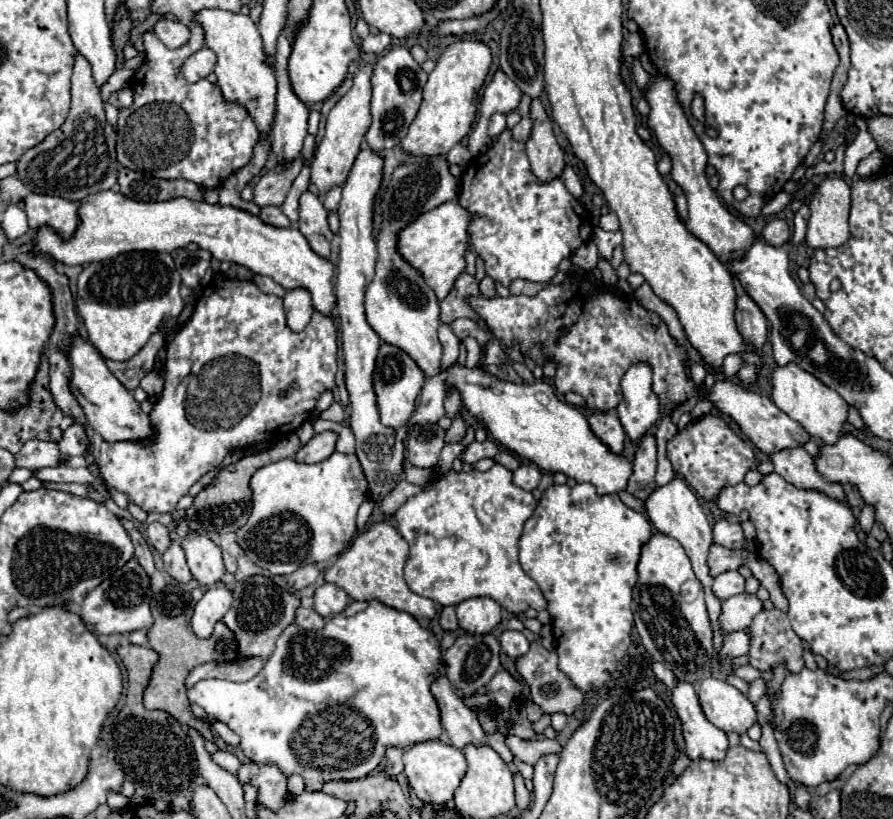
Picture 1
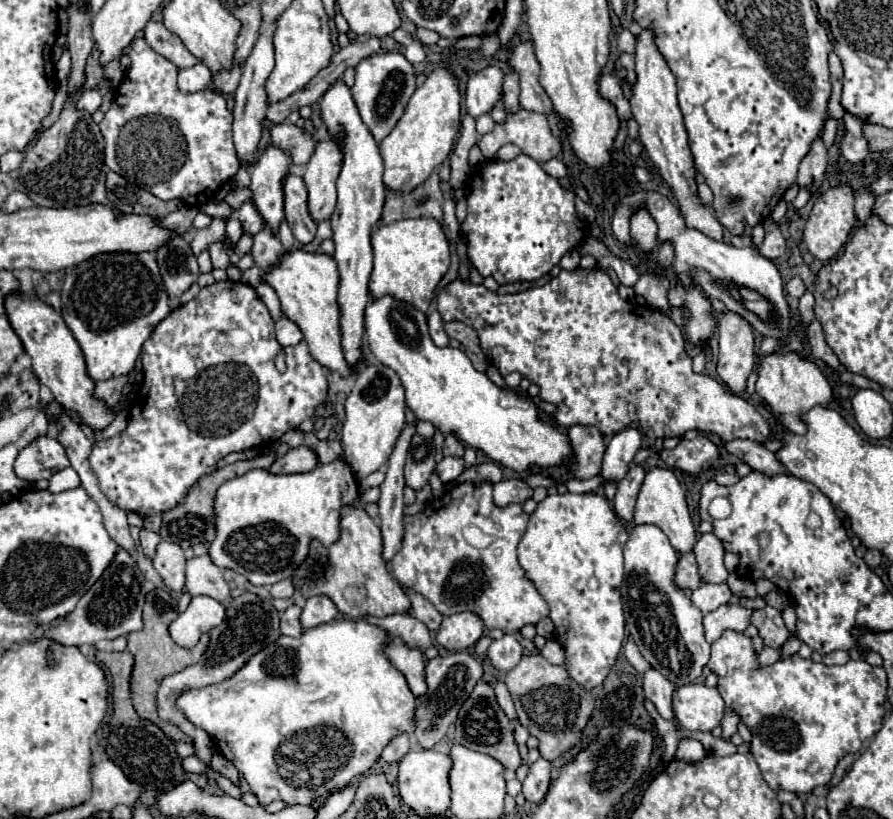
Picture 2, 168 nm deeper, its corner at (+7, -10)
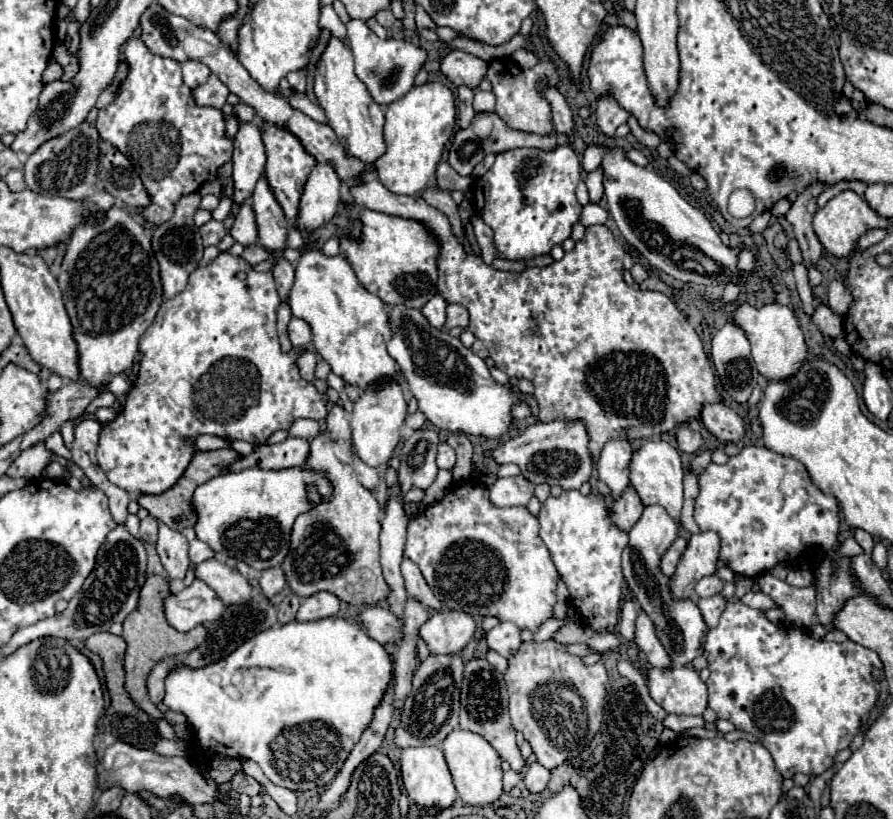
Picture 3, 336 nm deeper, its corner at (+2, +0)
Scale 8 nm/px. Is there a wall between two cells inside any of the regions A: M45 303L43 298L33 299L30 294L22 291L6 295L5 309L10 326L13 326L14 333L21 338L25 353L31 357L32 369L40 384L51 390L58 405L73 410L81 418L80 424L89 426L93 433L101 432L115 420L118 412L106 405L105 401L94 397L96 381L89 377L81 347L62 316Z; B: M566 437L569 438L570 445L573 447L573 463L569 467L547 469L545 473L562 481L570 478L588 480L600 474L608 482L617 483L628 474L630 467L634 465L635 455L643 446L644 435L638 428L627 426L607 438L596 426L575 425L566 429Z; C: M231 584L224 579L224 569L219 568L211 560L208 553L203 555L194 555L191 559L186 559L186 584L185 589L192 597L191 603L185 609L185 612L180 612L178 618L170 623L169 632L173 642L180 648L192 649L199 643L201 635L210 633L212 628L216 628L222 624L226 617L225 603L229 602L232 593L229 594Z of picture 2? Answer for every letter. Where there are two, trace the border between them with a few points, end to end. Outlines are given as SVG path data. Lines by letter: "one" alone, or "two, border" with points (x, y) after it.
A: one
B: two, border (607, 438), (605, 440), (600, 473)
C: two, border (191, 596), (209, 595), (224, 604)

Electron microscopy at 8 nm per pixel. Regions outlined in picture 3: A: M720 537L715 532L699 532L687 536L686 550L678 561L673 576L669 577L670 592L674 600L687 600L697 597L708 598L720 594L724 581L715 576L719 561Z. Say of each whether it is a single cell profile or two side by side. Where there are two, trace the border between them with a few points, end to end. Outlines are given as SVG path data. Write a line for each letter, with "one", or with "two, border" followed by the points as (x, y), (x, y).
A: two, border (714, 575), (705, 575), (695, 584), (693, 587), (694, 597)

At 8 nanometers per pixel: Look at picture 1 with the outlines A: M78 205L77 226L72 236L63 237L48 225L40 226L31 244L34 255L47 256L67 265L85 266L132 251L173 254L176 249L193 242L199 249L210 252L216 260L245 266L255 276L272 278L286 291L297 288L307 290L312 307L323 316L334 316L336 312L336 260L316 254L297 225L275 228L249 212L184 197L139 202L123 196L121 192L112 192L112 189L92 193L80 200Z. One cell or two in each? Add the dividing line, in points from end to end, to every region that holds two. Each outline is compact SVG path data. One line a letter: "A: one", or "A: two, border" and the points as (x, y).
A: one

